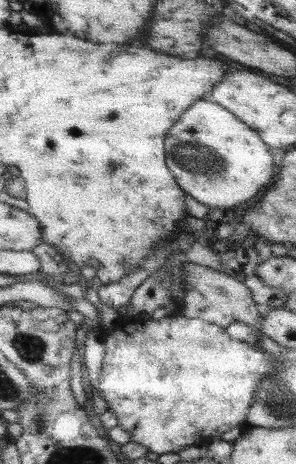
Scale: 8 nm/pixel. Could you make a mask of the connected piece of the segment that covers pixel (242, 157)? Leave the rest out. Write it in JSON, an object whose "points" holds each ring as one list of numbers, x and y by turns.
{"points":[[199,100,178,117,164,139,165,161,186,195,211,209,233,209,259,197,275,177,275,163,257,132,223,106]]}

